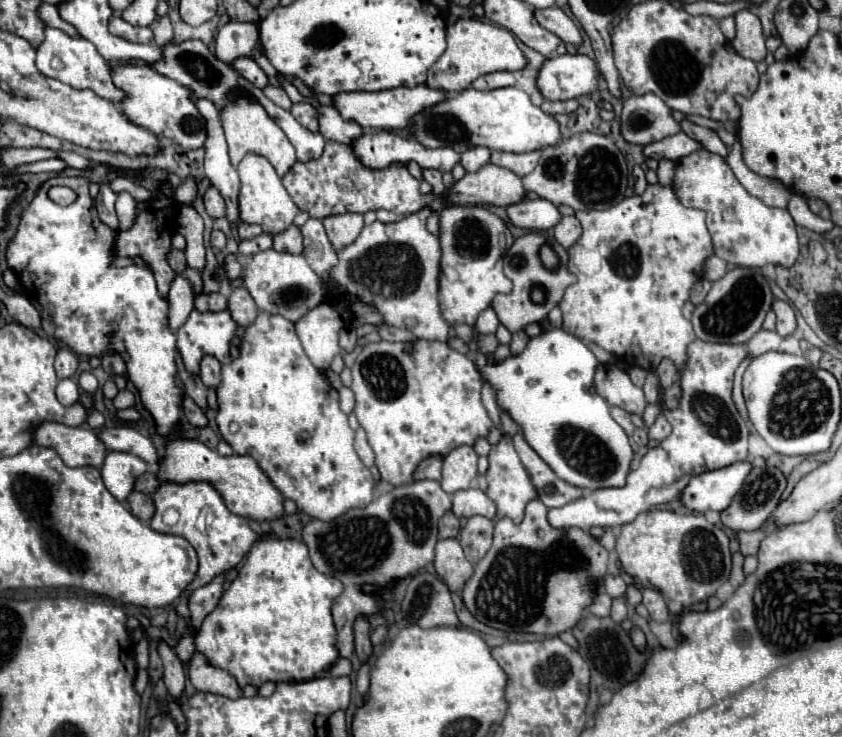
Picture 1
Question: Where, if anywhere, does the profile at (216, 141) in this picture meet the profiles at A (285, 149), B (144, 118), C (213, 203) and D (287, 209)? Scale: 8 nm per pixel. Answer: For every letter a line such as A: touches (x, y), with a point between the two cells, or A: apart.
A: touches (221, 124)
B: touches (202, 118)
C: touches (221, 197)
D: touches (238, 193)

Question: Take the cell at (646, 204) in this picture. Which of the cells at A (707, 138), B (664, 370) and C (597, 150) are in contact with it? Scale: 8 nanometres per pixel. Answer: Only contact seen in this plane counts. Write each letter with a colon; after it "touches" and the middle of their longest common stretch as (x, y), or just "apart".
A: apart
B: touches (671, 361)
C: touches (601, 208)

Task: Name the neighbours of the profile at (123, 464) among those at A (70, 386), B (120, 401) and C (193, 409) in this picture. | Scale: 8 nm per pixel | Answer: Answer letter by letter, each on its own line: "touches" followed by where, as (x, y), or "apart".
A: apart
B: apart
C: apart

